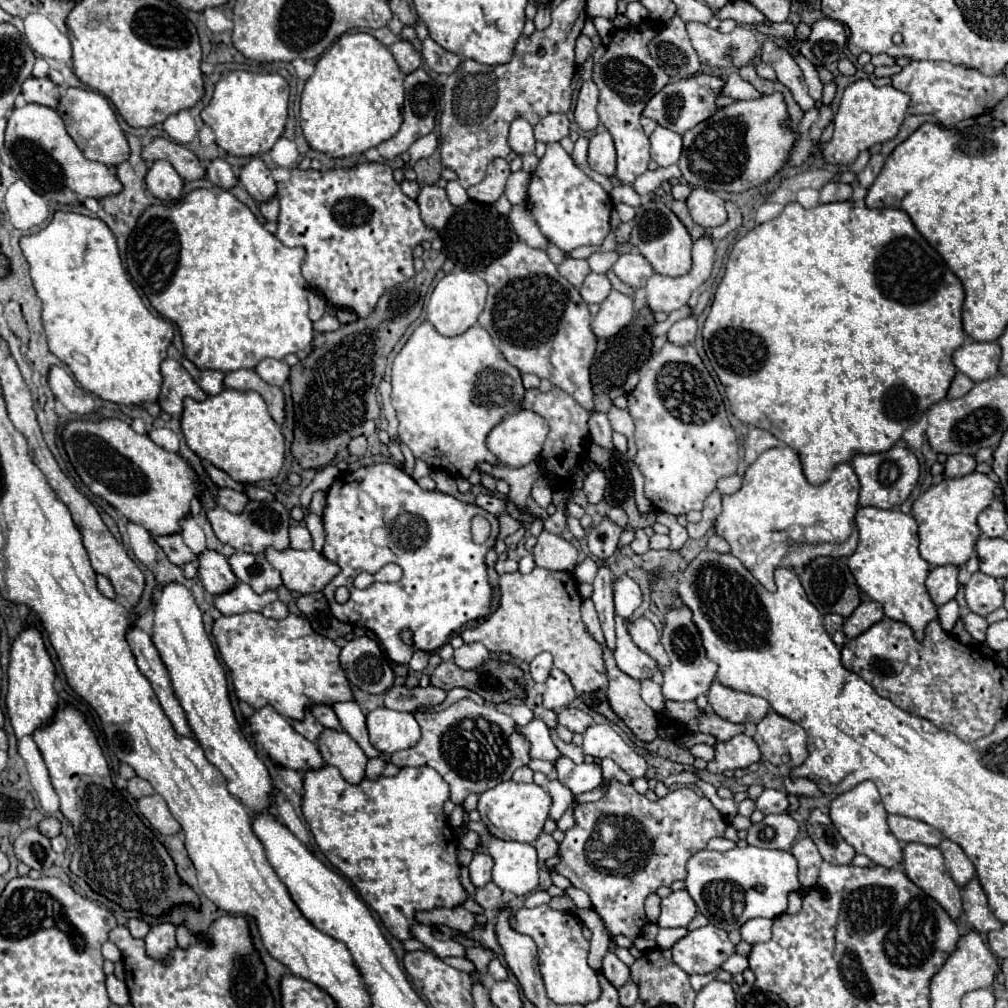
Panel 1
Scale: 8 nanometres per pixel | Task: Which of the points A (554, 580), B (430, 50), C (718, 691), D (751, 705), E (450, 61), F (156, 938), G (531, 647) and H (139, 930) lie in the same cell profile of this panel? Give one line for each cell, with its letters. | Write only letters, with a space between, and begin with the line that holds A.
A G
B E
C D
F
H

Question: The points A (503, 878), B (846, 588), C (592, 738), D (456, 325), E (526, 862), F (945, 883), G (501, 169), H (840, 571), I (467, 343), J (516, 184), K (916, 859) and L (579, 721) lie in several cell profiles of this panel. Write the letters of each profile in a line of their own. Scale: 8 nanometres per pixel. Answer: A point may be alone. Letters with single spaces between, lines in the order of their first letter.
A E
B H
C
D
F K
G
I
J
L

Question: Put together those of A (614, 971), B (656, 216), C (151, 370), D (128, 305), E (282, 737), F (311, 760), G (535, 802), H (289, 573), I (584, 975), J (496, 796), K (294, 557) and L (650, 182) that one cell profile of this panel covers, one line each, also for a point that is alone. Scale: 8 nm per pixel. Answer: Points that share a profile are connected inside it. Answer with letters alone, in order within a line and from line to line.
A
B
C D
E F
G J
H K
I
L

